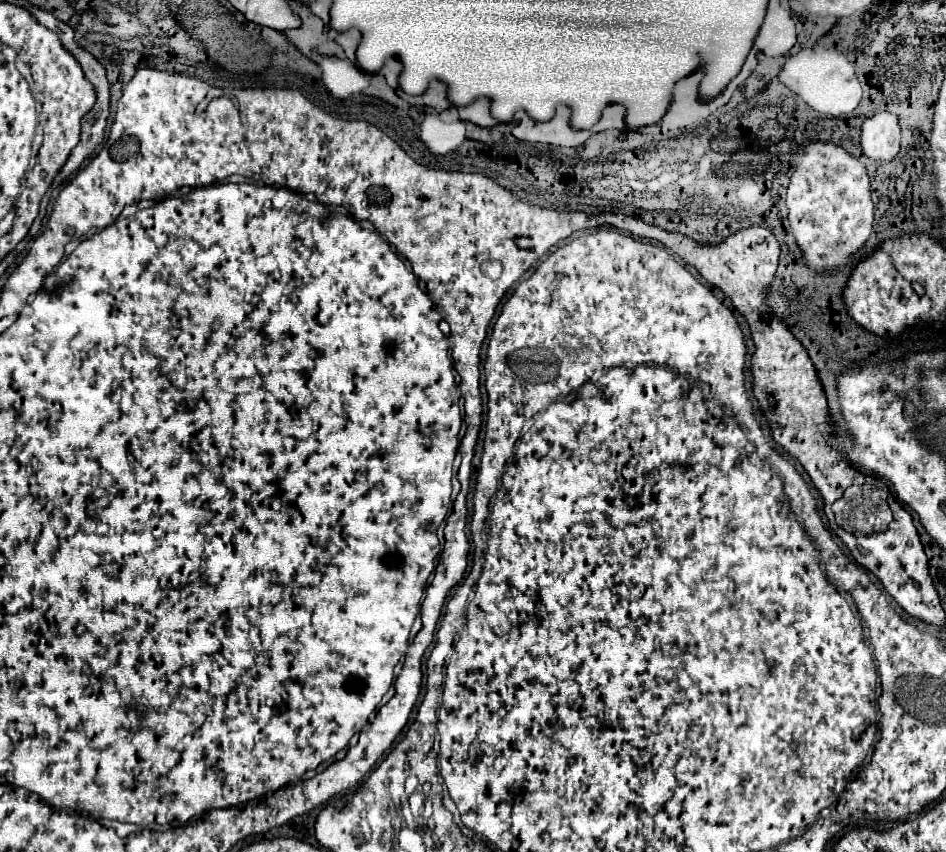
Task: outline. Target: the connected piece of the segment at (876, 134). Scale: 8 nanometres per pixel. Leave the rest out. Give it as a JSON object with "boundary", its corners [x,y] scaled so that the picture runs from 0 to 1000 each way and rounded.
{"boundary":[[[939,129],[915,138],[911,146],[909,169],[913,183],[926,190],[943,188],[951,176],[951,138]]]}

